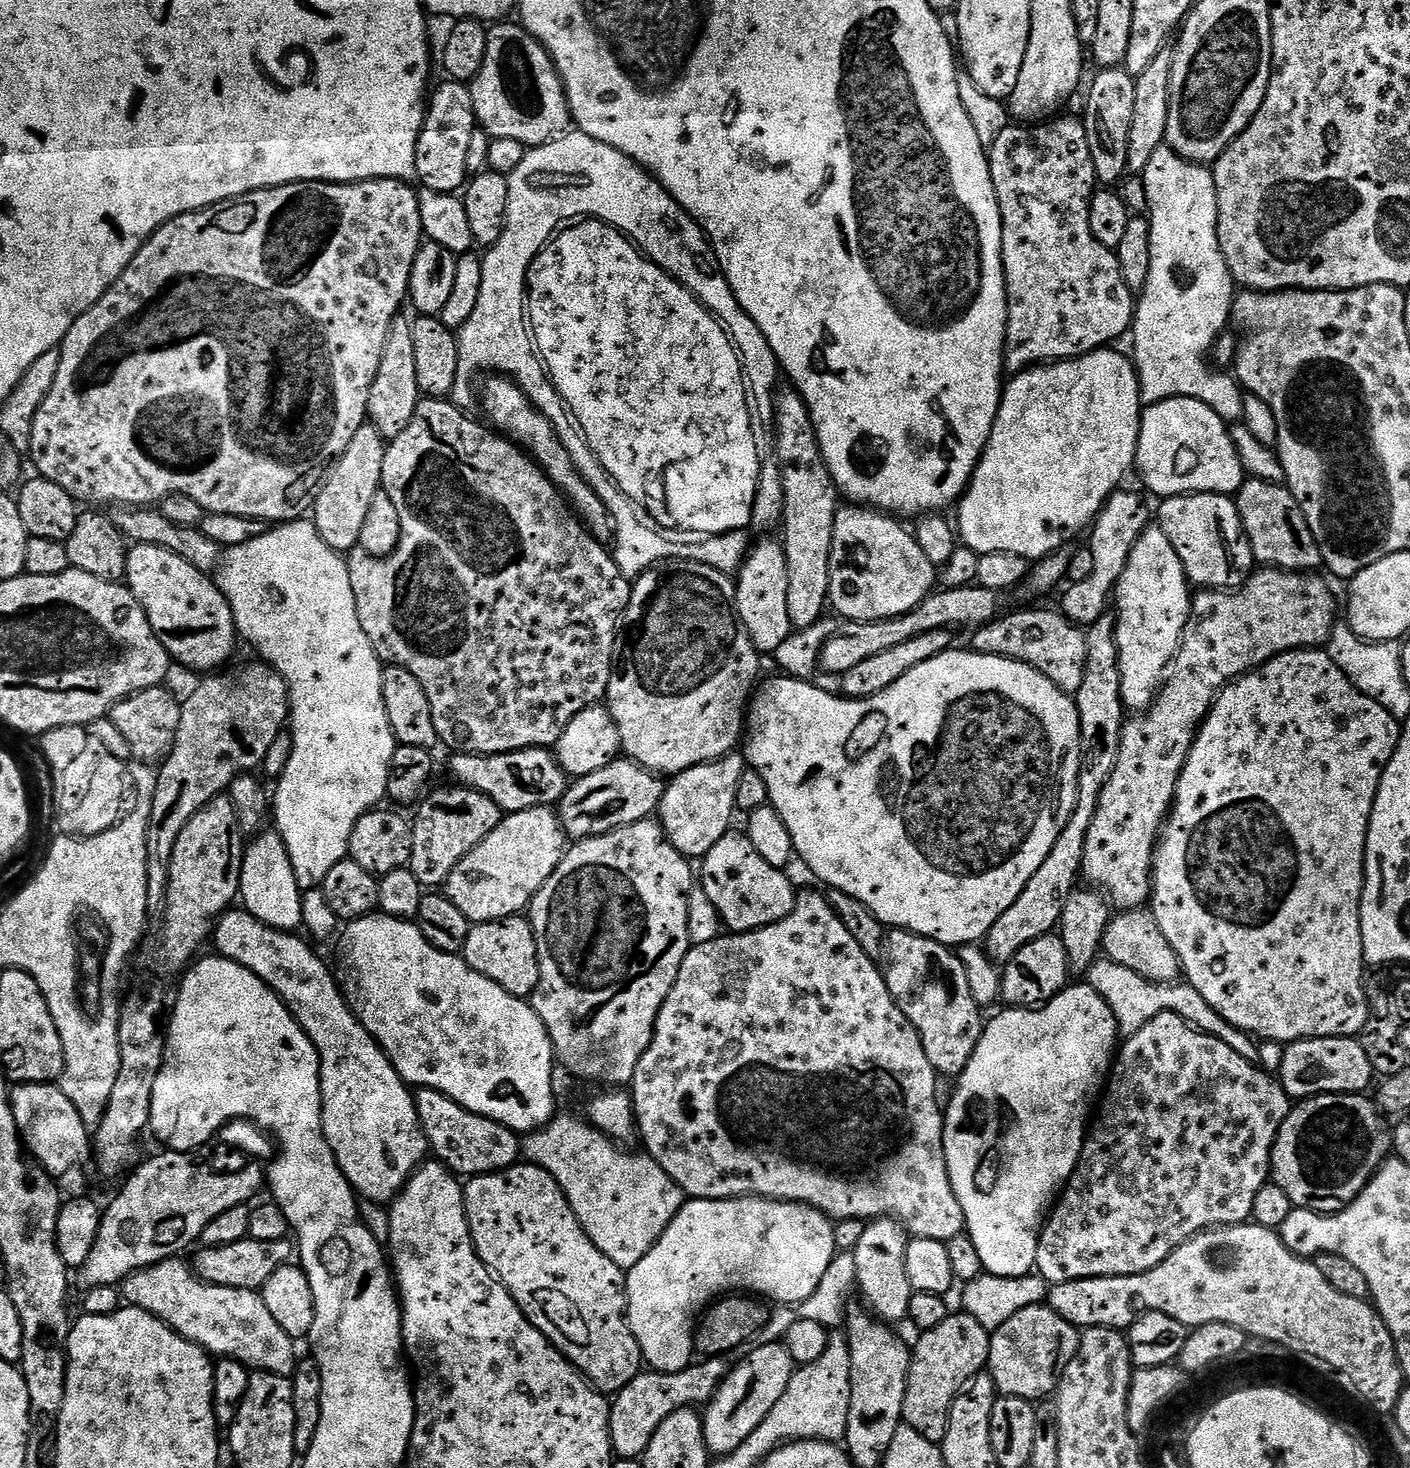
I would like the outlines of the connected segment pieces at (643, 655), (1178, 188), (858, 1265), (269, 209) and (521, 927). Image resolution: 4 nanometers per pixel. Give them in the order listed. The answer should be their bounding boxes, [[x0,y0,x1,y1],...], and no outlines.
[[606,560,762,778],[1130,146,1246,422],[851,1218,913,1322],[30,180,425,522],[462,915,538,997]]

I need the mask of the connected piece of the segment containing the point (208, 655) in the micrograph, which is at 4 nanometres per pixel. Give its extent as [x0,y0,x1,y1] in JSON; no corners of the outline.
[126,544,238,674]

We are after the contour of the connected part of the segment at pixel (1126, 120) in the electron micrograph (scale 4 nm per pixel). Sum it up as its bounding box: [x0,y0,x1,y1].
[1082,67,1136,186]

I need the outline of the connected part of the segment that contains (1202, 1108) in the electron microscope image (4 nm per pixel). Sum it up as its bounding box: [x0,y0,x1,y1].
[1035,1014,1293,1285]

